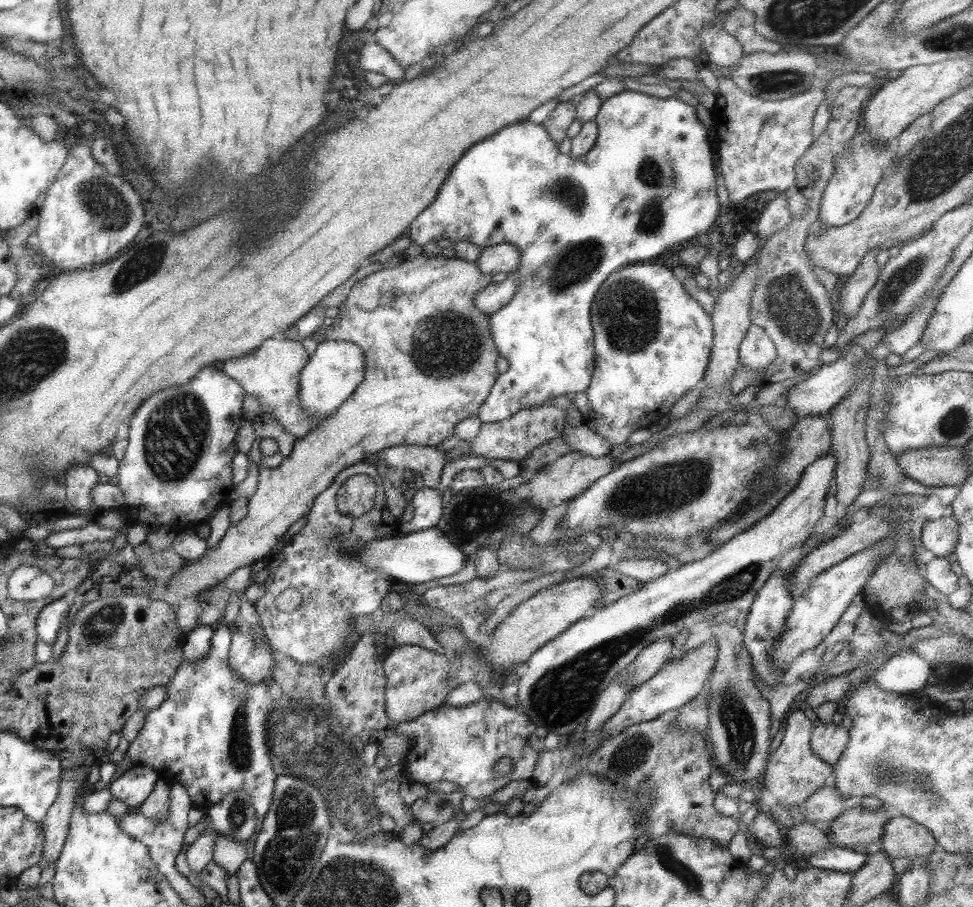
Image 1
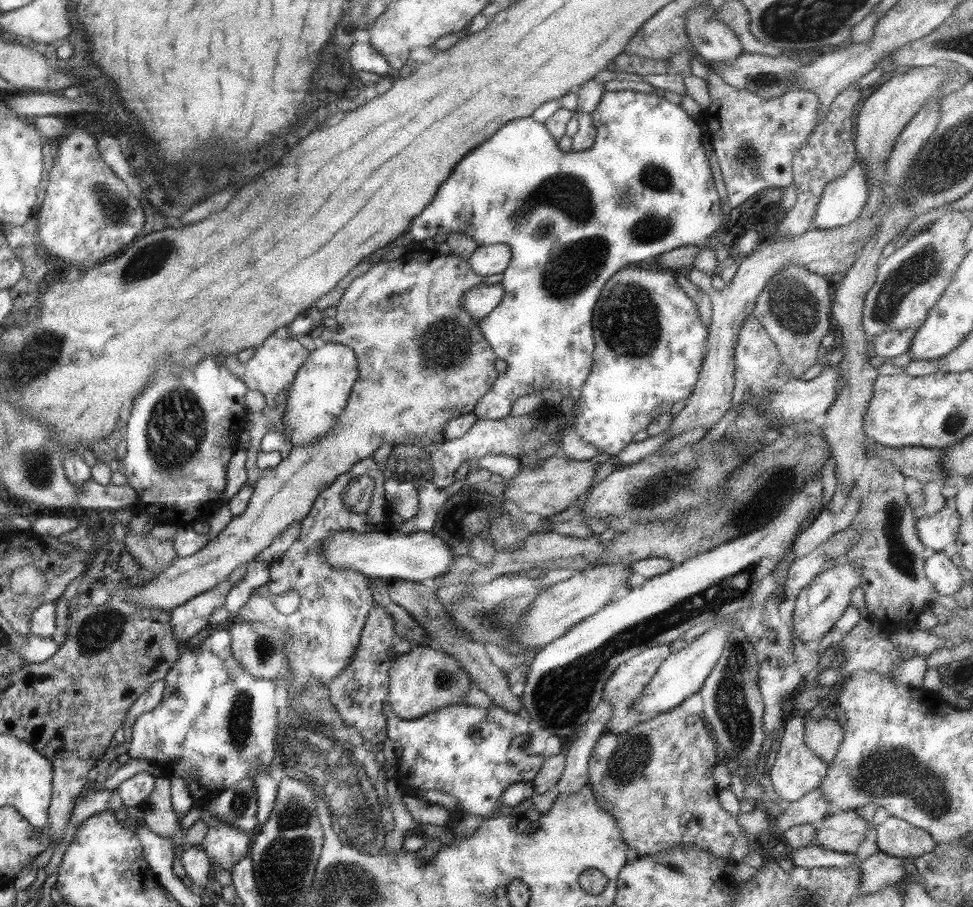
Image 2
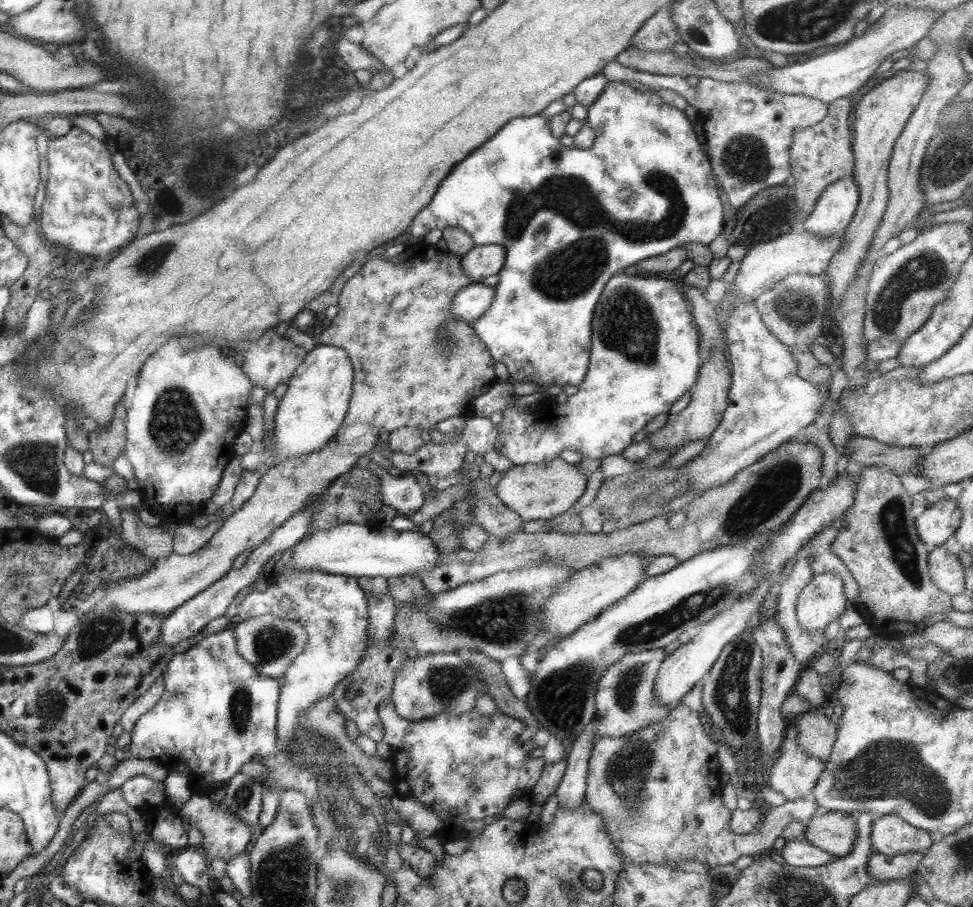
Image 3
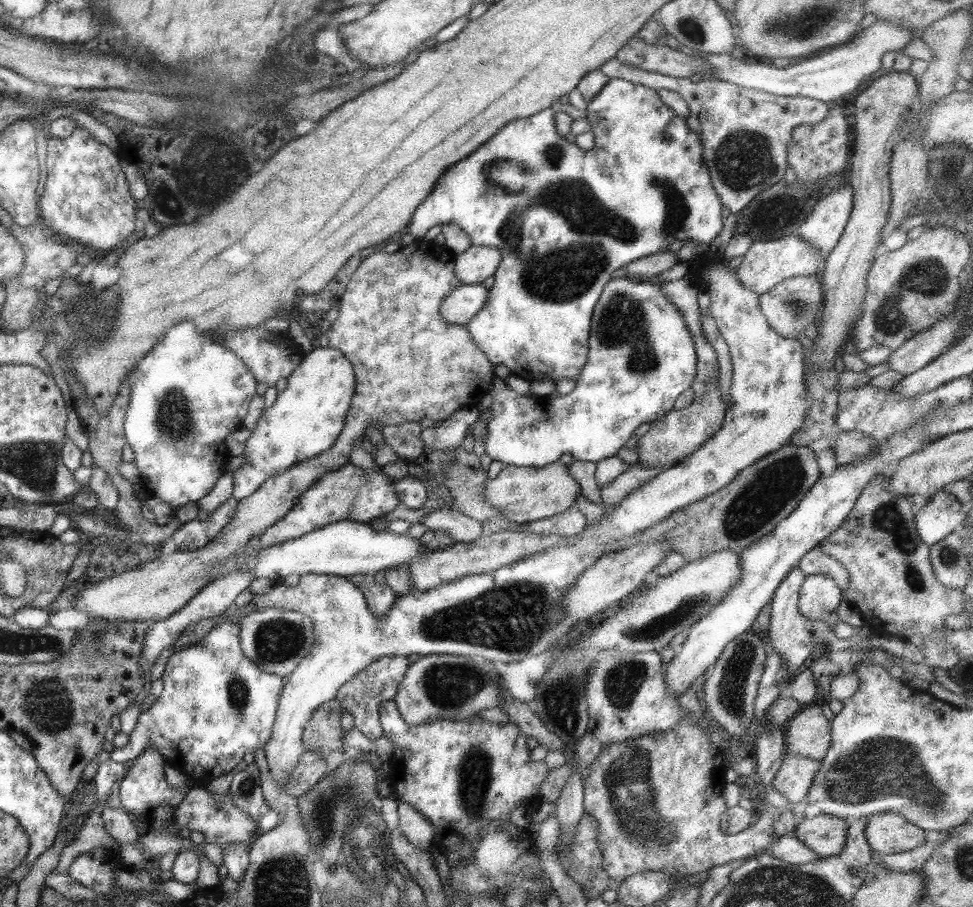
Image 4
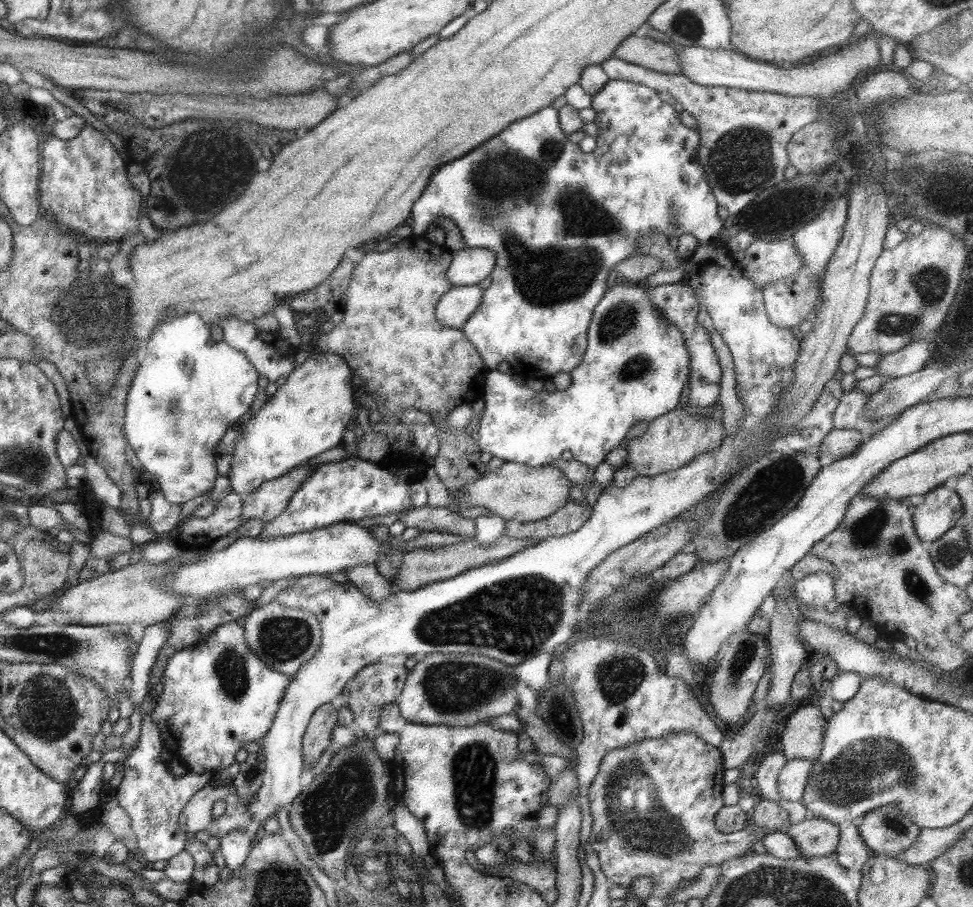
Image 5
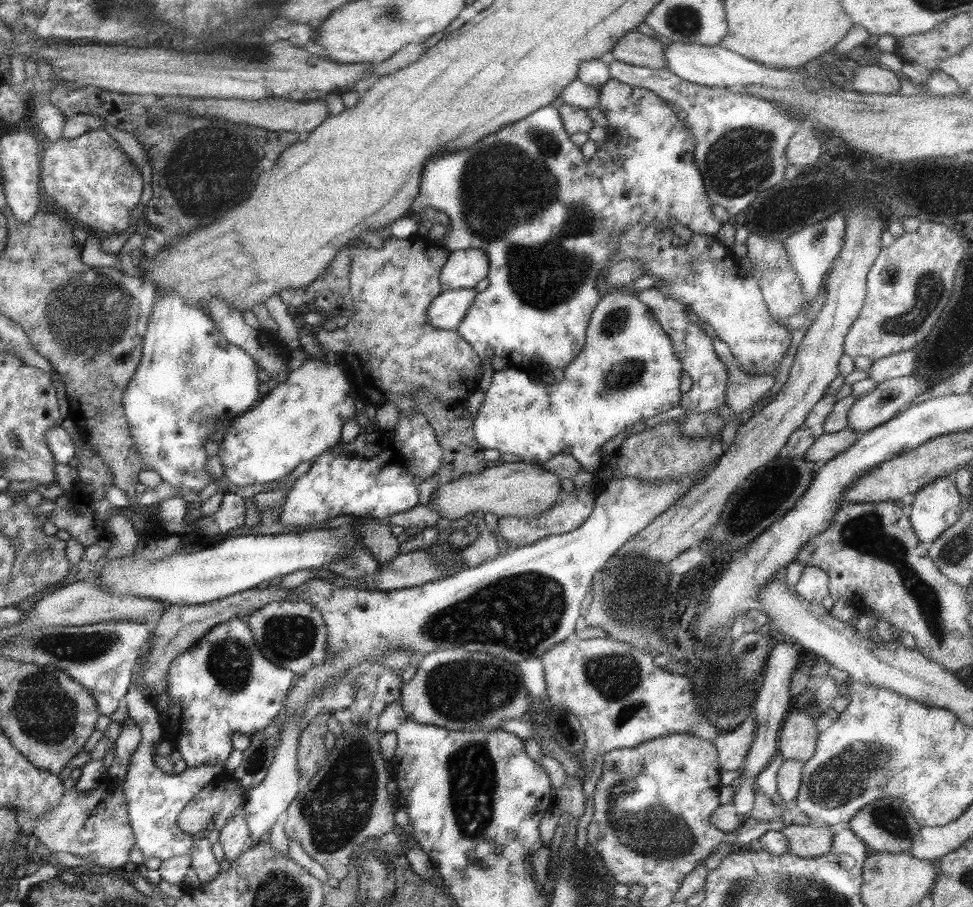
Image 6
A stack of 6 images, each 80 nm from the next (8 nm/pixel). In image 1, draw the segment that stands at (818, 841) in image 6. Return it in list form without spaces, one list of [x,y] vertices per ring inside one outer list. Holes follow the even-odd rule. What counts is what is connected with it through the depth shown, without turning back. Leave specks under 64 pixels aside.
[[[853,805],[850,809],[845,810],[835,820],[832,820],[829,827],[831,835],[827,834],[828,830],[825,830],[825,834],[828,839],[837,843],[837,847],[850,848],[857,852],[866,852],[865,846],[869,842],[875,842],[880,840],[882,835],[882,828],[886,821],[890,818],[889,812],[883,806],[875,810],[867,810],[857,805]]]

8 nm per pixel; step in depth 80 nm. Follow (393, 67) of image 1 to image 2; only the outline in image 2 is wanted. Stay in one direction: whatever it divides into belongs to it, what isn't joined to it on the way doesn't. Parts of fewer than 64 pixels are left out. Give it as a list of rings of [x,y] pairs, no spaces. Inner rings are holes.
[[[353,42],[349,48],[349,62],[355,72],[371,72],[380,77],[395,77],[389,63],[369,44]]]

